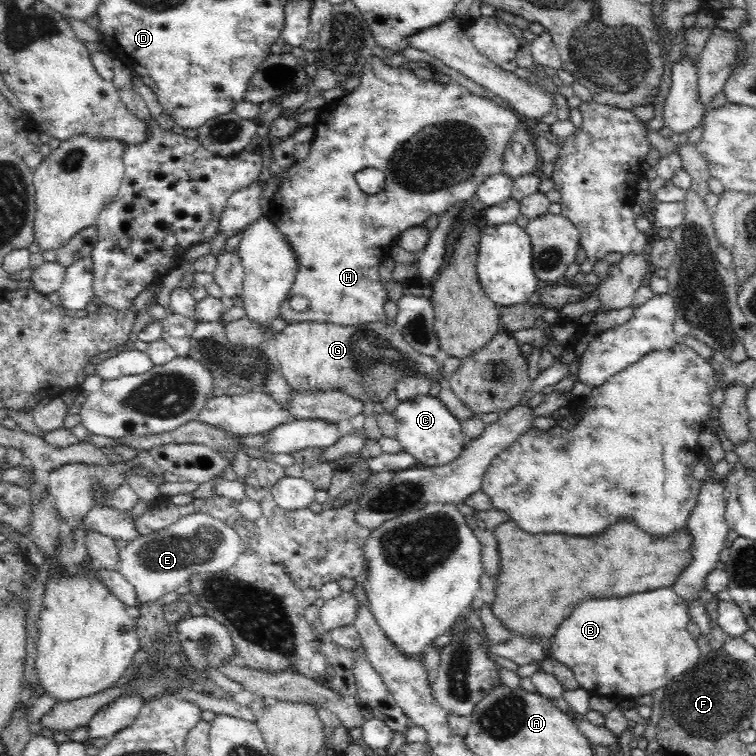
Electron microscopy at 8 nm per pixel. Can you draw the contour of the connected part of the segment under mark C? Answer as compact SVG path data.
M431 394L414 396L412 400L400 400L394 410L396 417L396 438L403 450L412 454L417 460L417 466L444 466L458 456L469 441L462 432L461 421L458 420L440 397Z

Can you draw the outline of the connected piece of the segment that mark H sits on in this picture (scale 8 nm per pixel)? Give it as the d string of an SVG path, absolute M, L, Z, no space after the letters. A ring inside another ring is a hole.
M371 56L368 62L361 70L361 82L357 88L351 90L344 98L326 104L318 110L318 115L313 122L315 125L315 135L311 143L308 158L303 161L298 161L292 165L284 175L285 180L275 194L274 200L269 204L269 212L267 217L275 224L280 233L284 235L286 241L292 245L296 257L298 257L298 265L300 265L300 272L296 274L296 280L292 284L290 293L284 302L281 304L281 311L279 314L286 320L287 324L294 320L323 320L324 322L331 322L332 324L342 324L344 326L354 326L354 324L378 323L384 322L386 313L384 313L384 303L388 300L387 291L380 278L379 266L382 257L389 256L390 247L398 236L413 228L414 226L421 226L425 224L425 220L436 214L444 213L449 210L452 205L457 203L464 203L467 201L478 186L493 174L503 172L503 156L505 148L510 142L512 134L518 128L518 116L512 111L500 107L489 99L470 94L468 90L463 87L448 84L445 81L438 79L422 80L414 75L414 71L406 69L406 67L390 67L382 62L381 59ZM360 168L378 168L386 174L386 184L382 192L378 194L364 194L356 180L354 174ZM292 296L304 296L308 298L308 309L306 311L294 311L288 304Z

